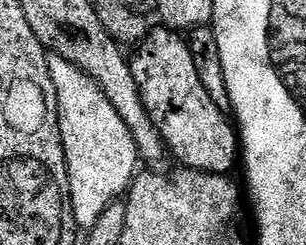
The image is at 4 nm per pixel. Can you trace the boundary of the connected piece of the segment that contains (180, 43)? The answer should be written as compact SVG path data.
M151 29L133 51L134 58L132 54L129 59L140 100L159 130L167 151L171 155L174 153L185 169L229 175L230 169L240 162L239 135L231 119L212 104L212 96L208 96L204 84L200 84L189 41L181 33L159 29Z

